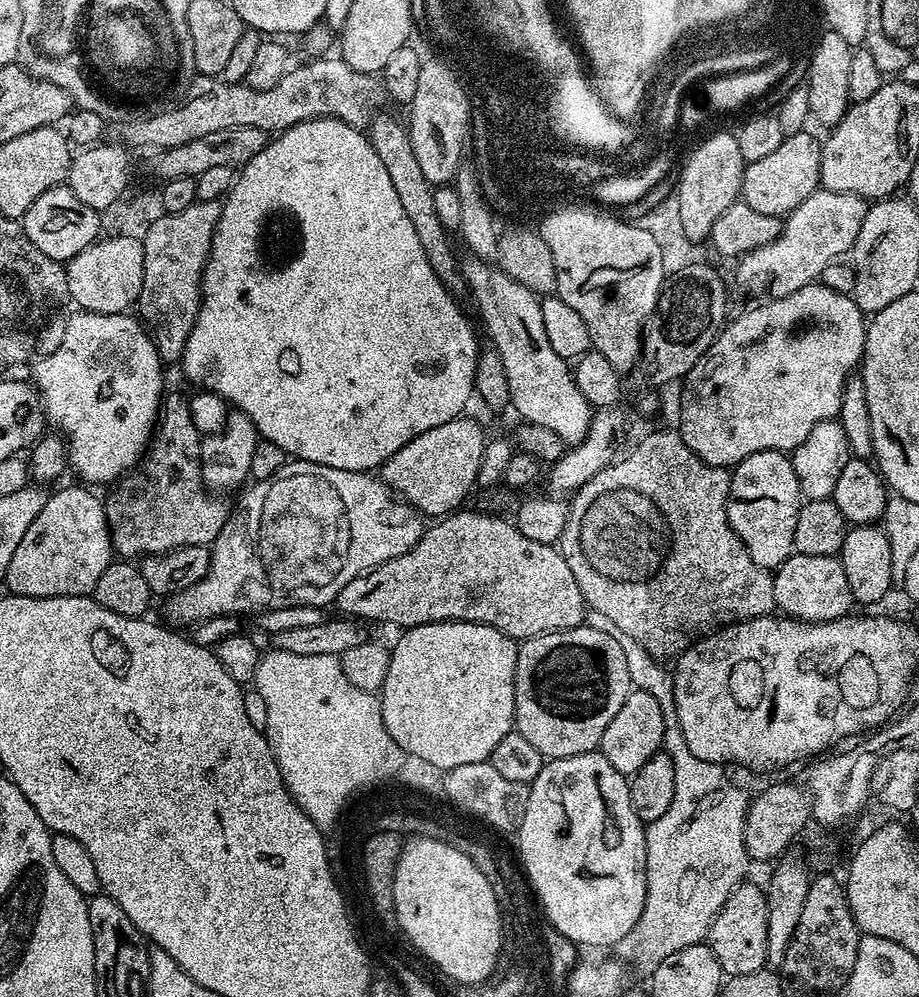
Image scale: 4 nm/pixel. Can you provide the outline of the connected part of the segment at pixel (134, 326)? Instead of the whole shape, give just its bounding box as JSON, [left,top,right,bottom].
[31,310,166,486]

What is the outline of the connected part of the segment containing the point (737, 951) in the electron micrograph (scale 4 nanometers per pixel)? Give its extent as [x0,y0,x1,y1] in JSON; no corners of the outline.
[706,882,767,978]

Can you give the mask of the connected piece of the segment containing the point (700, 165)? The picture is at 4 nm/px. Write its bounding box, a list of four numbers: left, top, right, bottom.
[675,131,745,241]

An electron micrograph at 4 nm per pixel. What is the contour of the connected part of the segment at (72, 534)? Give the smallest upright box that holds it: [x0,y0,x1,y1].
[6,486,114,596]

